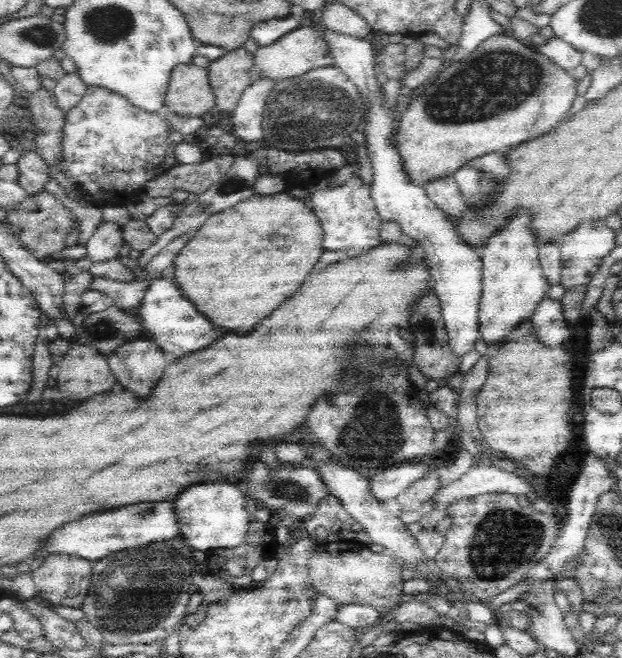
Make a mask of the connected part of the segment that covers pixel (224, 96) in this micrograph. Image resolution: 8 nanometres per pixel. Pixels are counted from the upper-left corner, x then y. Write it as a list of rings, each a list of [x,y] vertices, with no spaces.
[[[243,46],[211,62],[208,79],[216,95],[215,110],[233,112],[244,89],[250,86],[253,66],[254,53]]]

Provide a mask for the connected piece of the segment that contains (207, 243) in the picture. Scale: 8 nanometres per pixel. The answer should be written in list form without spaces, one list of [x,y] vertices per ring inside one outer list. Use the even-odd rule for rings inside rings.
[[[288,191],[245,199],[230,209],[213,214],[197,232],[190,235],[186,246],[174,260],[170,273],[200,312],[204,312],[214,324],[238,332],[254,330],[258,322],[268,318],[286,298],[290,298],[302,280],[314,270],[320,254],[324,252],[324,230],[319,217],[309,202],[295,198]]]

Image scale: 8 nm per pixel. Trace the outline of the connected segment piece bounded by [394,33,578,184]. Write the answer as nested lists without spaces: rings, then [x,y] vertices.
[[[509,33],[496,35],[480,43],[462,60],[446,62],[435,78],[416,93],[416,98],[400,117],[400,126],[398,128],[398,134],[396,134],[394,138],[396,139],[394,144],[396,144],[398,151],[400,151],[405,170],[408,172],[411,180],[416,182],[416,184],[424,184],[424,182],[428,182],[428,180],[432,180],[432,178],[450,176],[464,166],[464,163],[471,162],[471,160],[484,156],[484,154],[504,154],[506,150],[522,144],[522,142],[528,142],[528,140],[532,140],[532,138],[538,138],[538,136],[542,136],[546,134],[546,132],[555,129],[556,124],[564,120],[566,114],[569,114],[568,112],[572,106],[572,101],[577,96],[576,90],[578,90],[578,79],[576,79],[573,72],[564,70],[560,65],[556,65],[556,62],[536,50],[535,46],[531,43],[518,40]]]

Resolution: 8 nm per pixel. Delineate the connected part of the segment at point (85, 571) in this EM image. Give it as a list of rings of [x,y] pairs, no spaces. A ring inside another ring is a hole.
[[[50,554],[31,574],[38,599],[47,604],[82,607],[91,582],[91,563],[68,554]]]

